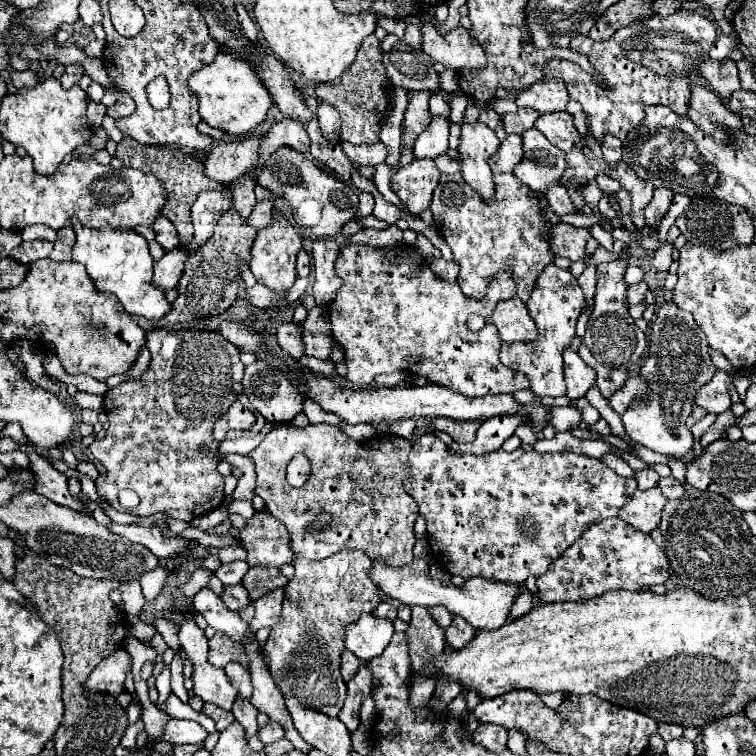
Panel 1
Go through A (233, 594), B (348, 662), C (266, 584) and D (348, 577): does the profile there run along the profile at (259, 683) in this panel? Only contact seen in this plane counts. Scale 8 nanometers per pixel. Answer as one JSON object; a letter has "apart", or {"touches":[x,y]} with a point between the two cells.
{"A":"apart","B":"apart","C":"apart","D":{"touches":[269,671]}}

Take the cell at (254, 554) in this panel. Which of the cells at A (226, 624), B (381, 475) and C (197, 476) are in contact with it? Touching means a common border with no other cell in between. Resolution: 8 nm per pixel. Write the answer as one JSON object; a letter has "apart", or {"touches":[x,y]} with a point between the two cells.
{"A":"apart","B":{"touches":[285,526]},"C":"apart"}

